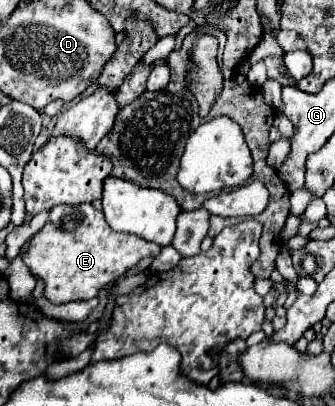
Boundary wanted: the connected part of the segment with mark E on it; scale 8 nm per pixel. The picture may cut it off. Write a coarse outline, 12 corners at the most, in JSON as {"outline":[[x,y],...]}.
{"outline":[[89,203],[53,207],[21,259],[61,305],[97,297],[157,243]]}

